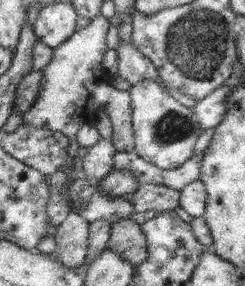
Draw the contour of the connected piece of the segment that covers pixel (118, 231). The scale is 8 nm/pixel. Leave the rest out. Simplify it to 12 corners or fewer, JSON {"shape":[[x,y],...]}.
{"shape":[[141,224],[112,226],[107,249],[133,267],[149,255]]}

